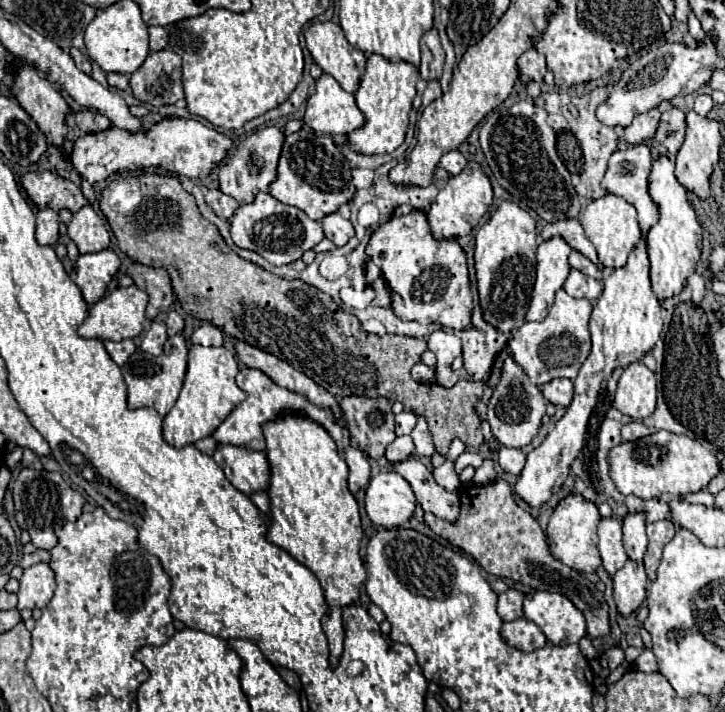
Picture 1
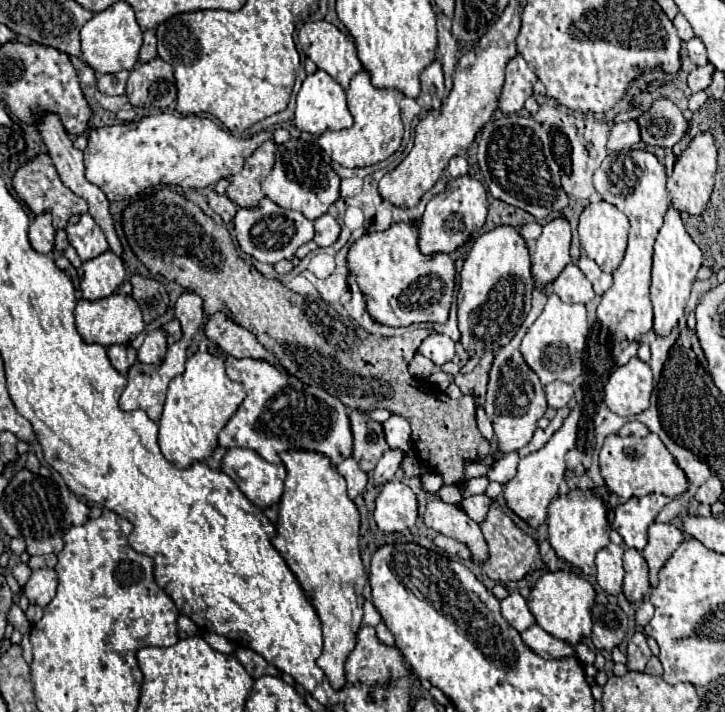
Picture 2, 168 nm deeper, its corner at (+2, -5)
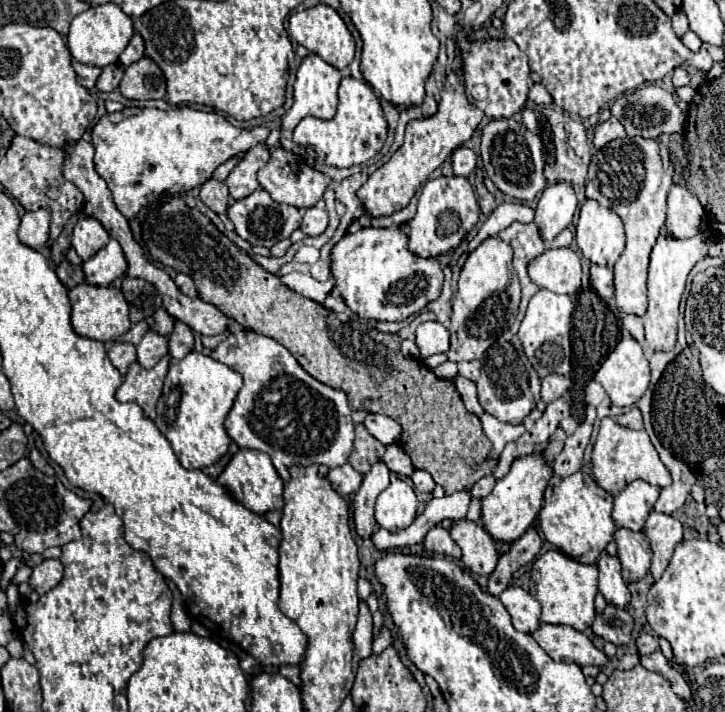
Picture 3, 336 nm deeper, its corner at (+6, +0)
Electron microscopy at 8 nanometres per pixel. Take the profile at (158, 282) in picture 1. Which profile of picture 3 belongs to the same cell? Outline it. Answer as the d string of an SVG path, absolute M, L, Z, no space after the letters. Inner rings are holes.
M125 278L123 294L129 302L129 316L133 324L151 318L157 312L157 308L161 308L161 296L157 288L141 278Z

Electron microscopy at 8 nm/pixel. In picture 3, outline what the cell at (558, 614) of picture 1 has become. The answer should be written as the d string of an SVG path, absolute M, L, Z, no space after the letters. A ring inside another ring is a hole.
M559 550L545 552L533 562L533 598L541 604L541 622L567 624L579 632L587 630L595 618L595 594L597 594L597 566L581 564Z

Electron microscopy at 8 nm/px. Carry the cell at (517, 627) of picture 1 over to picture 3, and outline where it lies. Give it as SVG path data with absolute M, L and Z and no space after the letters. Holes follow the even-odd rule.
M541 624L531 636L555 662L573 662L577 666L603 666L607 662L605 652L597 650L583 632L571 626Z

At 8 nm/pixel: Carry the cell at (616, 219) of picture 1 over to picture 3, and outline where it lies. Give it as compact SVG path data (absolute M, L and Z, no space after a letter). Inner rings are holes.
M585 200L579 208L575 240L577 240L577 246L587 260L591 260L593 264L599 264L599 266L613 268L613 264L617 262L617 258L621 256L621 252L625 248L623 222L611 208L601 206L597 200Z

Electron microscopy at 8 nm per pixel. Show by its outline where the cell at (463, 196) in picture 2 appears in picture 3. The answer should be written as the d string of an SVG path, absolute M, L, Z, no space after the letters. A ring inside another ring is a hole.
M441 176L435 180L429 180L419 196L417 214L409 222L409 250L417 256L429 258L429 256L441 256L451 250L455 250L461 240L467 236L467 232L477 224L479 218L479 204L473 186L463 176Z

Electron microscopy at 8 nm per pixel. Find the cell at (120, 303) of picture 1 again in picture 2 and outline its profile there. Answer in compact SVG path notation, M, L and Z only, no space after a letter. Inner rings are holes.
M121 293L109 295L105 299L97 299L97 301L81 299L75 307L75 325L77 325L77 331L81 333L83 341L99 343L103 347L129 343L145 329L139 305L135 303L135 299L131 295L121 295Z

